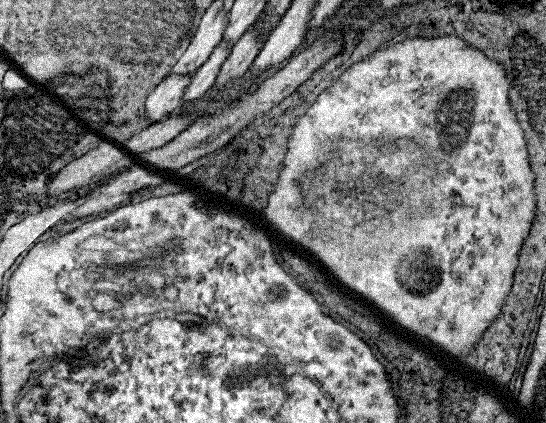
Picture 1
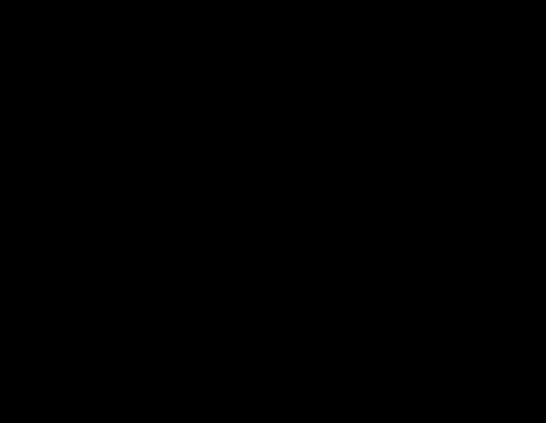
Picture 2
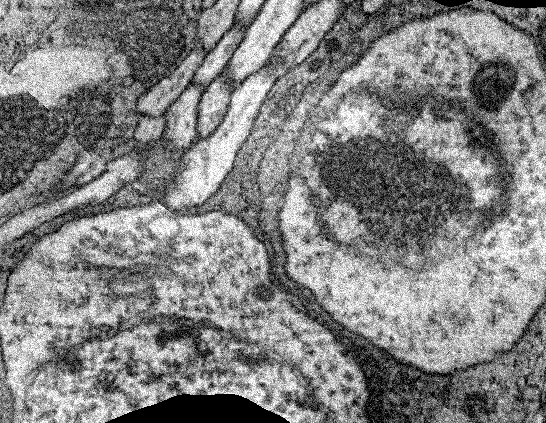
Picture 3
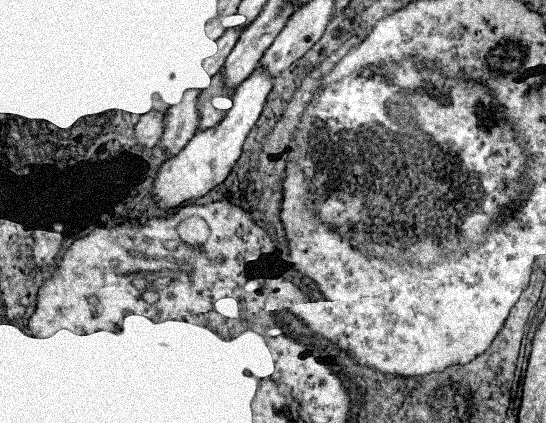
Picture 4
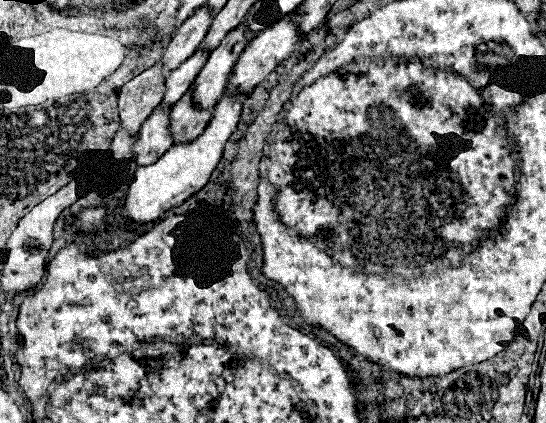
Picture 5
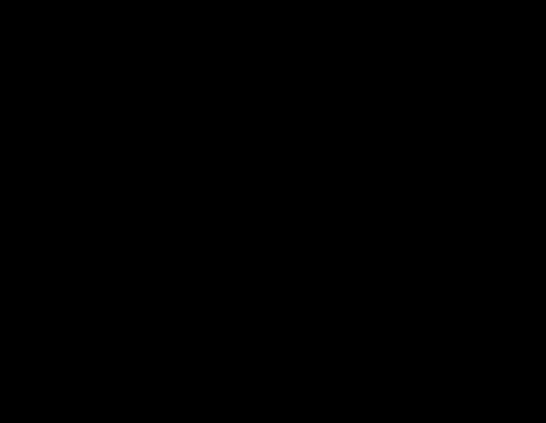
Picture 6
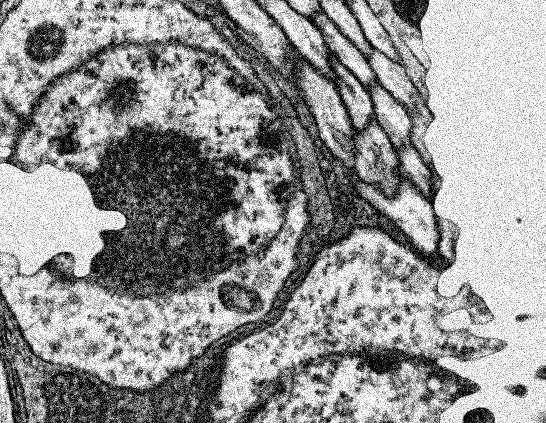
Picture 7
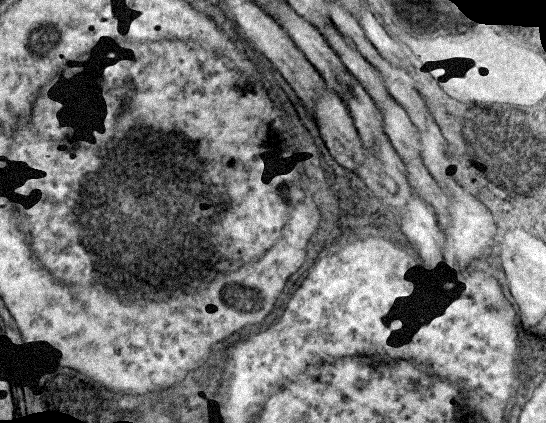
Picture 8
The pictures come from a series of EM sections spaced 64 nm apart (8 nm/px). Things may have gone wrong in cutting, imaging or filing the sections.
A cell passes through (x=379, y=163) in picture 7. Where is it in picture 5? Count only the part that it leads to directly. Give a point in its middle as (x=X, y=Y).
(x=187, y=121)

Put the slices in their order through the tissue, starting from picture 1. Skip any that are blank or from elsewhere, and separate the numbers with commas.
1, 3, 4, 5, 7, 8

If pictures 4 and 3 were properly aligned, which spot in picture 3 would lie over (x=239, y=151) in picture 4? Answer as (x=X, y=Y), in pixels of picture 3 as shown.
(x=230, y=165)

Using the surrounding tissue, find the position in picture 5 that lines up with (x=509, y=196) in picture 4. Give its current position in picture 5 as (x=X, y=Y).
(x=490, y=202)

